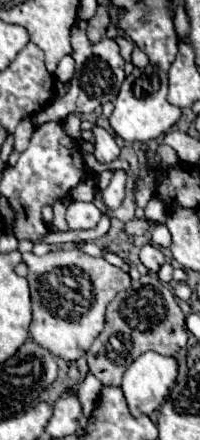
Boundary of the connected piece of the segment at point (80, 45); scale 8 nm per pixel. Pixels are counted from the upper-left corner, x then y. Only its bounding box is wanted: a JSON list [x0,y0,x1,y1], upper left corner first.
[31,19,125,126]

